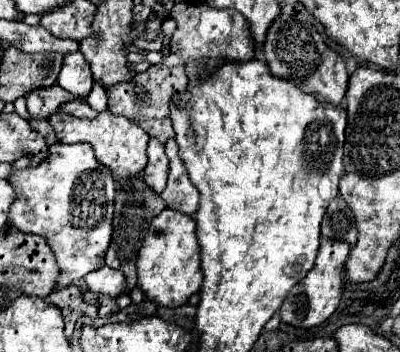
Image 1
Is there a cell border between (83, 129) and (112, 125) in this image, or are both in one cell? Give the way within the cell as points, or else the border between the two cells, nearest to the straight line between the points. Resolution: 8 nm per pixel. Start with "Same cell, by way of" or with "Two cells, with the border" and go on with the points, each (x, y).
Same cell, by way of (100, 136)

